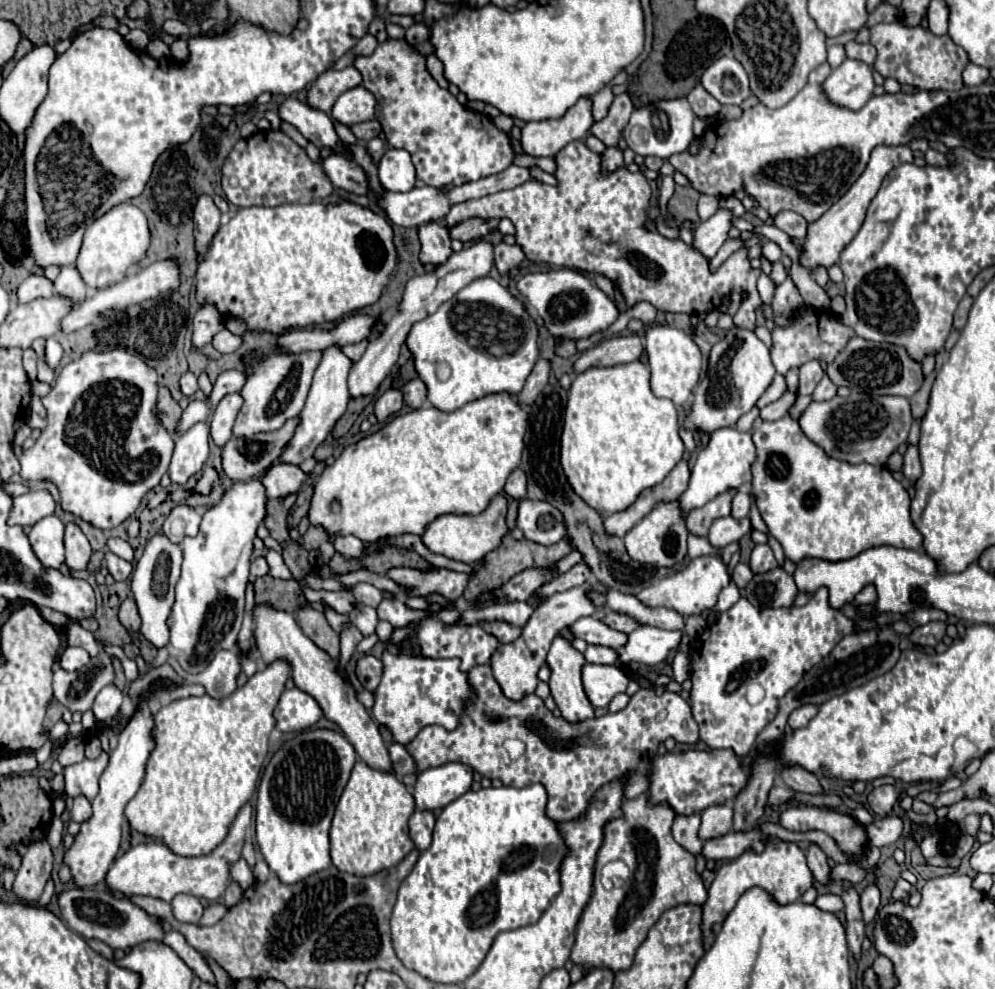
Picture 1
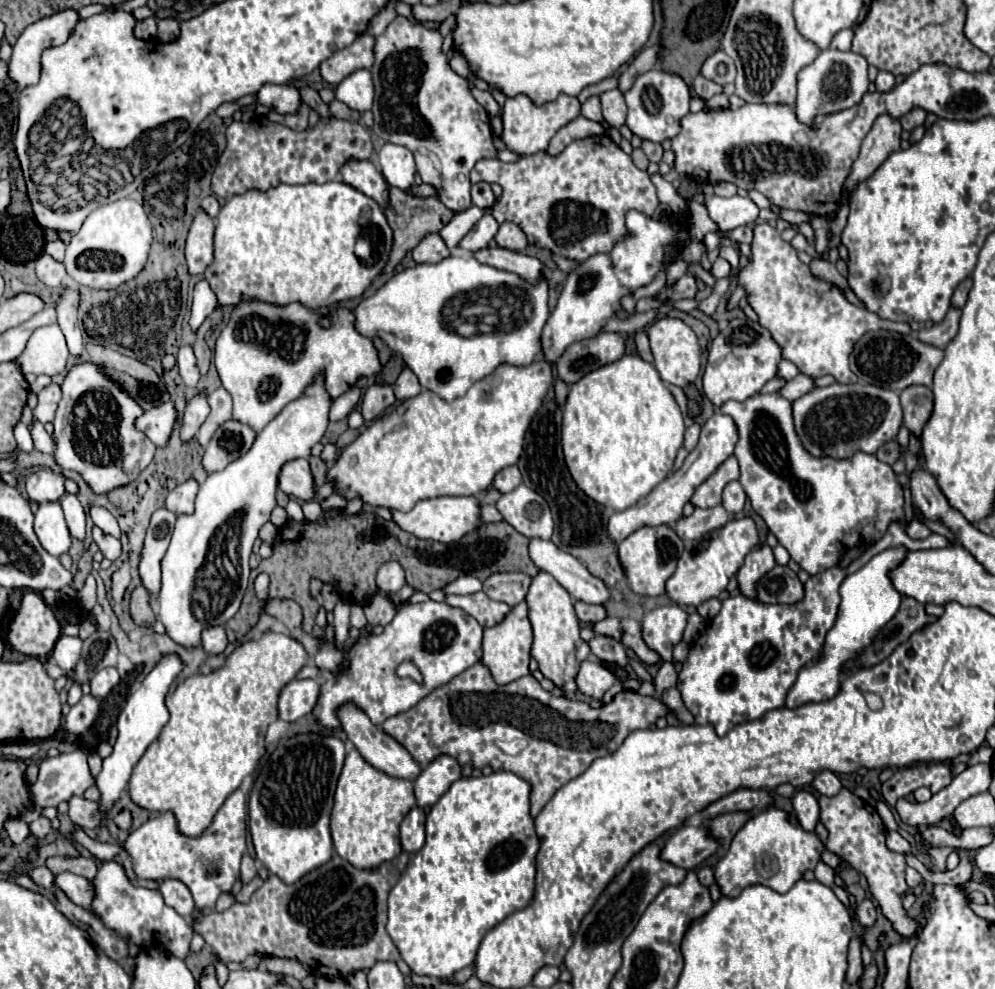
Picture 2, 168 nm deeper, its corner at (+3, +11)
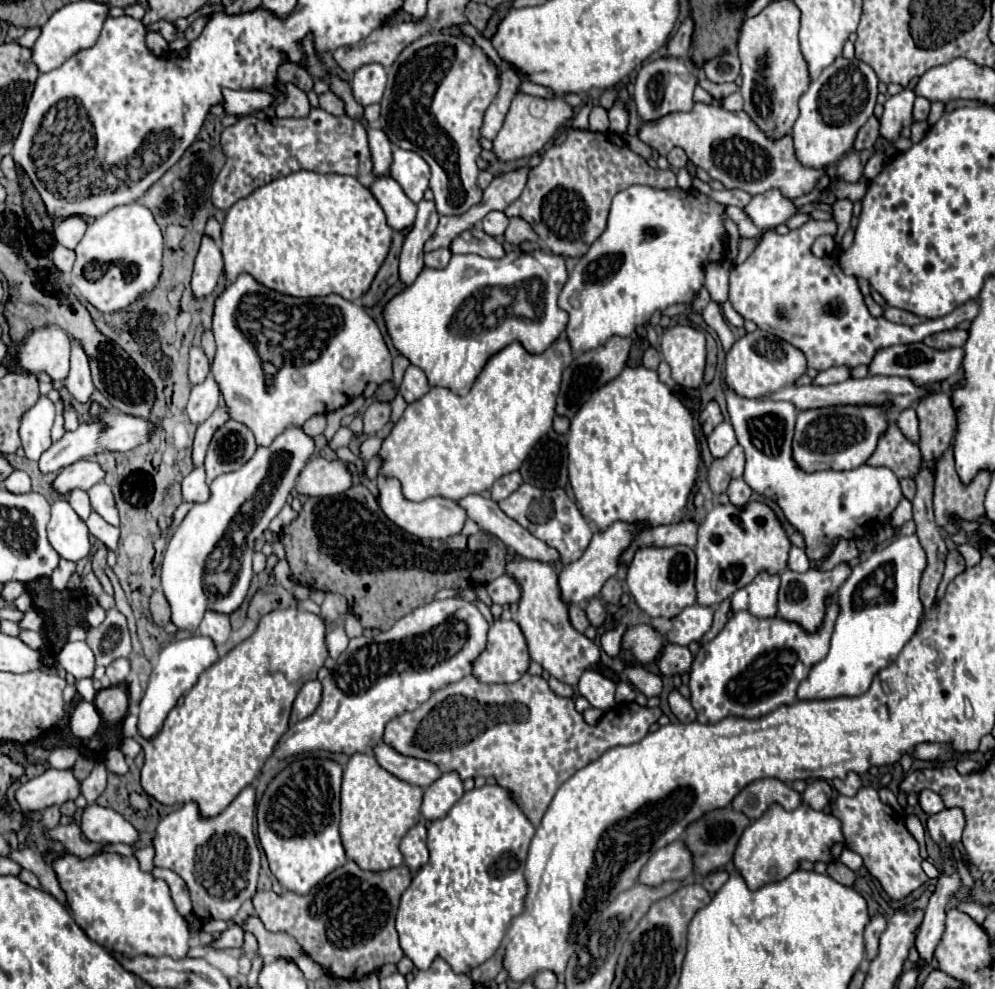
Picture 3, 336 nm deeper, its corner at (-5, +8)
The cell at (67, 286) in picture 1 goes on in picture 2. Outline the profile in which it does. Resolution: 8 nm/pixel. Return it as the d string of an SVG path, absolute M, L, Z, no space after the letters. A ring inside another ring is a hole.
M66 287L56 303L56 311L58 311L58 325L66 337L68 349L72 355L82 355L84 353L84 341L82 341L82 333L80 327L76 323L76 315L78 315L78 305L80 305L80 291L76 287Z

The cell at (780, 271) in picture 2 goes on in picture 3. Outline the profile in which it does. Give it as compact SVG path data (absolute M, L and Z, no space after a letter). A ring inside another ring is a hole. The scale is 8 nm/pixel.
M808 220L802 228L790 230L786 236L768 230L746 262L730 270L728 300L734 310L744 320L752 320L760 330L772 330L778 338L800 348L806 354L810 368L828 370L840 364L852 368L870 364L880 348L922 342L926 336L952 330L960 322L972 322L976 318L978 304L974 300L942 318L924 320L918 326L902 326L886 318L874 318L866 308L856 276L844 274L836 256L828 254L818 258L812 254L816 238L822 235L834 237L836 233L834 220Z

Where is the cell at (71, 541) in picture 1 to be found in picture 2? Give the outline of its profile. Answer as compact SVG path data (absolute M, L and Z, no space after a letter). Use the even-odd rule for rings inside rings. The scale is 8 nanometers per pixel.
M66 493L66 495L60 499L60 505L62 505L62 509L64 509L70 535L72 535L74 539L78 539L78 541L84 541L84 539L86 539L86 513L84 513L78 497Z

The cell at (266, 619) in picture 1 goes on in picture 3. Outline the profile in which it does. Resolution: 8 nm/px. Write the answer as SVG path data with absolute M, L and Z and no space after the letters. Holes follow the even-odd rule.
M386 744L376 746L374 756L376 756L378 764L382 768L386 768L390 774L394 774L396 778L400 778L408 784L420 786L420 788L428 788L432 782L436 782L442 776L442 772L438 770L436 764L400 756L398 752L392 752L392 748L388 748Z

